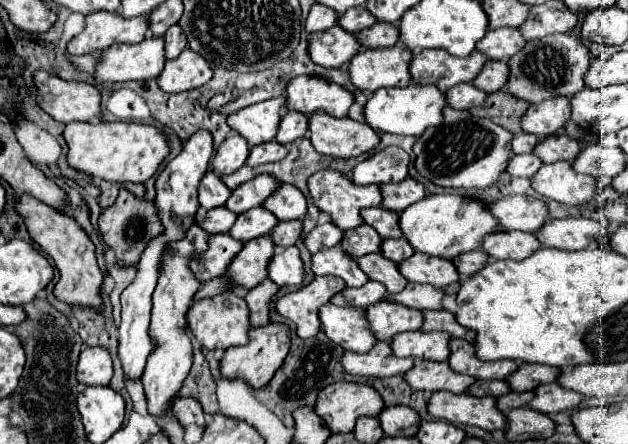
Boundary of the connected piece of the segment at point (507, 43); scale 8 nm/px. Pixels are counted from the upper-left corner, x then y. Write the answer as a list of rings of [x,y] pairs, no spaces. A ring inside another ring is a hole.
[[[497,28],[489,30],[483,40],[479,40],[477,50],[481,50],[491,60],[503,60],[507,62],[511,56],[515,56],[525,46],[525,38],[517,28]]]

